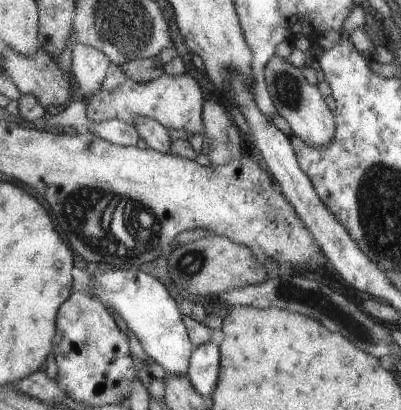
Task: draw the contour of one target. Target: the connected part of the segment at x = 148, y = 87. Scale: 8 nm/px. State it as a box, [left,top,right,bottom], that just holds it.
[81,64,205,136]

